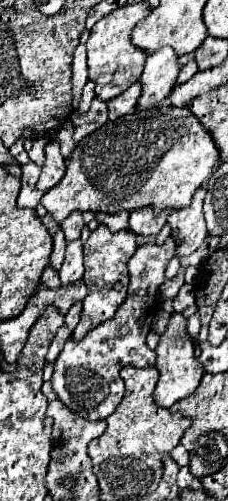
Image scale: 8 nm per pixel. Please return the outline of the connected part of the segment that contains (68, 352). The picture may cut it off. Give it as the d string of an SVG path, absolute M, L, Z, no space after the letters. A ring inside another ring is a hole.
M170 236L164 244L144 244L136 250L130 258L130 286L128 296L120 304L114 318L102 322L98 328L90 330L80 342L72 336L66 340L60 356L54 362L52 374L52 388L58 398L76 414L86 420L100 420L106 418L122 400L124 384L120 378L120 368L132 364L136 368L154 366L154 352L146 346L146 334L150 330L156 300L158 300L158 286L164 282L164 270L170 258L176 256L176 242Z

